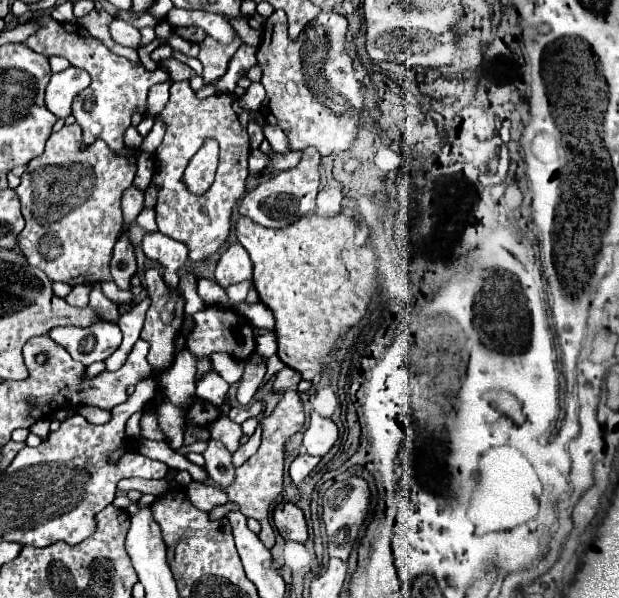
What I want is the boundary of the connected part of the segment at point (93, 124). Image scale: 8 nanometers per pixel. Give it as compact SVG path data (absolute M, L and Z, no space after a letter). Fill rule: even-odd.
M41 16L41 30L31 34L25 44L31 50L37 50L45 56L63 56L71 62L71 66L83 68L91 74L91 86L85 88L73 102L73 116L77 124L83 128L85 142L93 142L95 138L101 138L107 142L107 146L115 152L123 150L123 134L131 126L131 116L135 112L145 114L147 112L147 94L149 88L155 84L161 84L169 80L169 72L163 68L155 68L149 72L141 62L133 64L123 56L117 56L109 52L109 48L93 38L81 24L77 22L57 22L51 16Z

